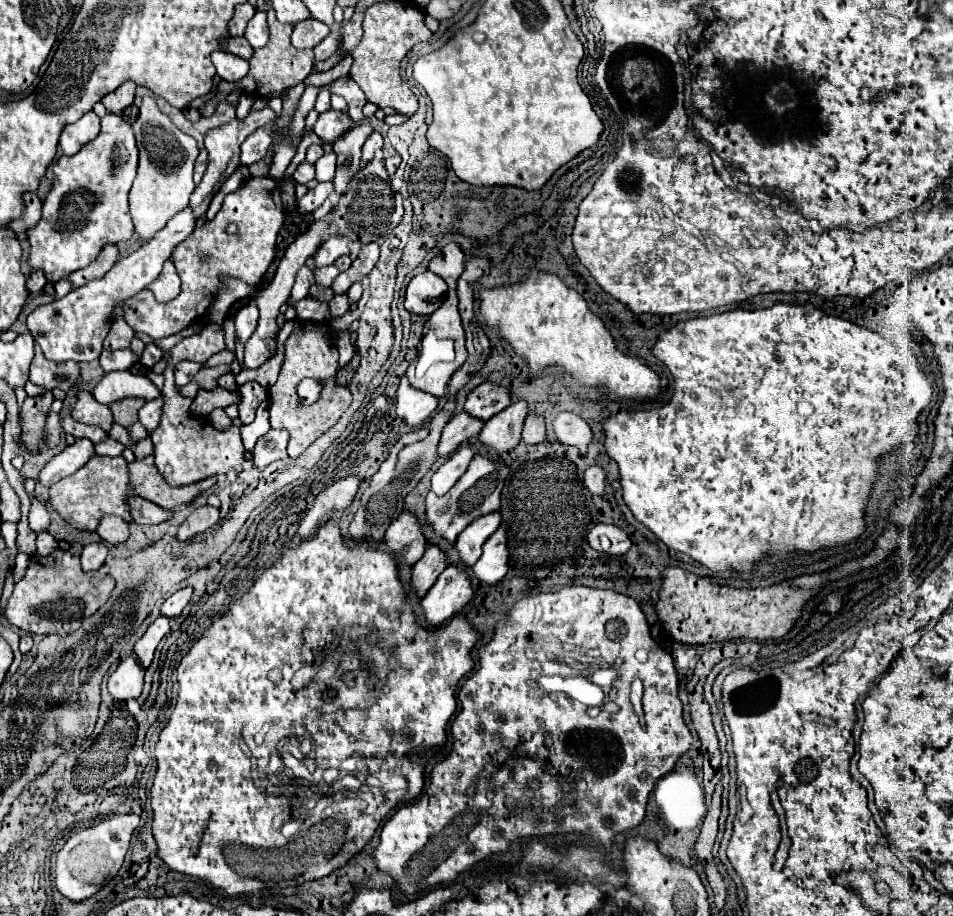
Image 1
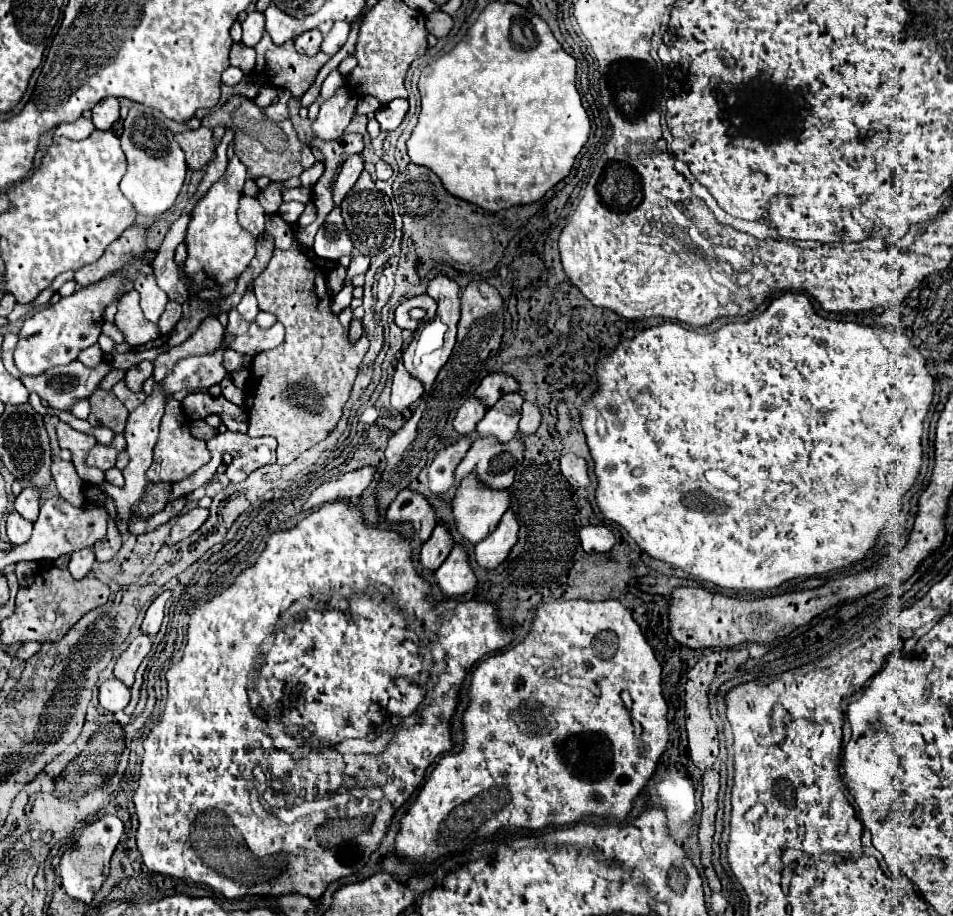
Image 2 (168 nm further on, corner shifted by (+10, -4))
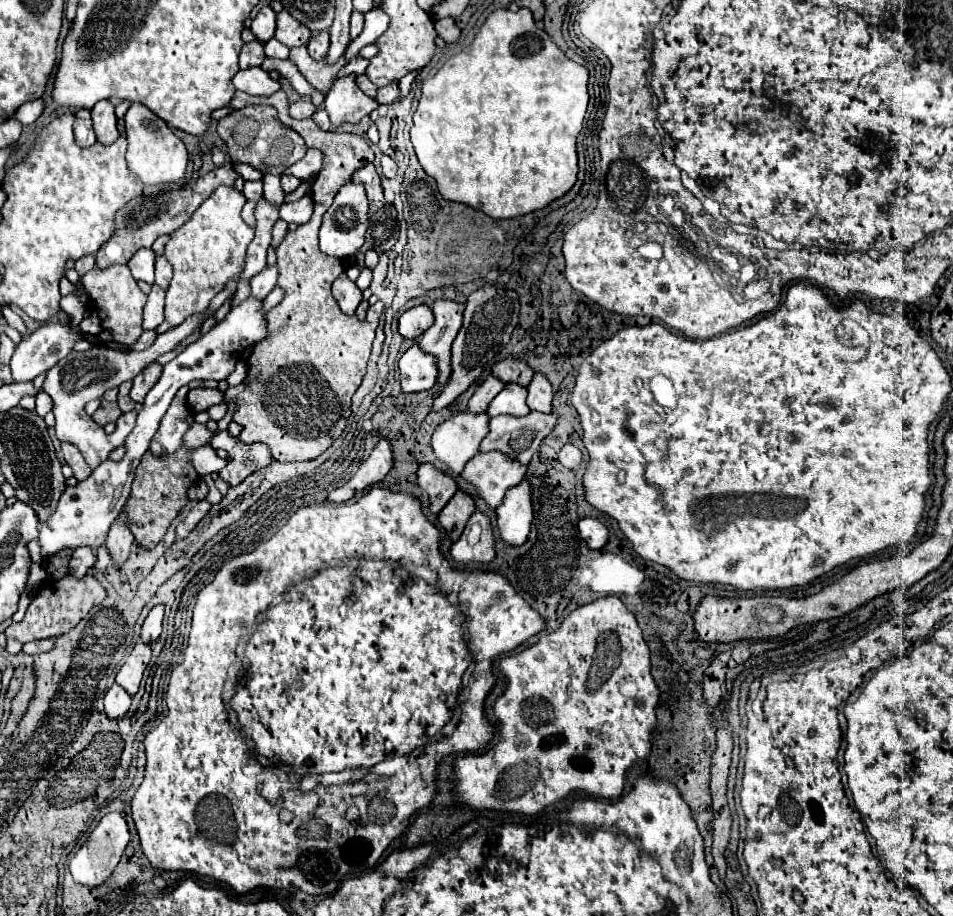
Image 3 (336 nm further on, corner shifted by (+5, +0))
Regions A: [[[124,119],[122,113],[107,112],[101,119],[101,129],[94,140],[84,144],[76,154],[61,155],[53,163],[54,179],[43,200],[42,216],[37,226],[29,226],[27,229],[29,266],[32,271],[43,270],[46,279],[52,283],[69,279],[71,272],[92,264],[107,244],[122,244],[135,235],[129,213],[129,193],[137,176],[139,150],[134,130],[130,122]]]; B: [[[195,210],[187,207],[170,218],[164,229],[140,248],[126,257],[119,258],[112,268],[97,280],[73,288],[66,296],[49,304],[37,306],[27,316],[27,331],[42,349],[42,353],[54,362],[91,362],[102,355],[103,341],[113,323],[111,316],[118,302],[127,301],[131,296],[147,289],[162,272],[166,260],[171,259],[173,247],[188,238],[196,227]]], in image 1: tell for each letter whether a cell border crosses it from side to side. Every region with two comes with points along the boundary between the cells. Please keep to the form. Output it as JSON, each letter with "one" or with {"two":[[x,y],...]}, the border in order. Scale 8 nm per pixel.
{"A":"one","B":"one"}

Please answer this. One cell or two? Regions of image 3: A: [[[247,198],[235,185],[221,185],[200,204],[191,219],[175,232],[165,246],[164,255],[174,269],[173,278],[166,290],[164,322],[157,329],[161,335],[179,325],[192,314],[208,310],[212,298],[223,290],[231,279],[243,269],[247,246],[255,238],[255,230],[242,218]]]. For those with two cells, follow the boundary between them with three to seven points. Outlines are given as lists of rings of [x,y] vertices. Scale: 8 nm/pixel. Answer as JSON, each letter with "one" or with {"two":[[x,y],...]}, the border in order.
{"A":"one"}

